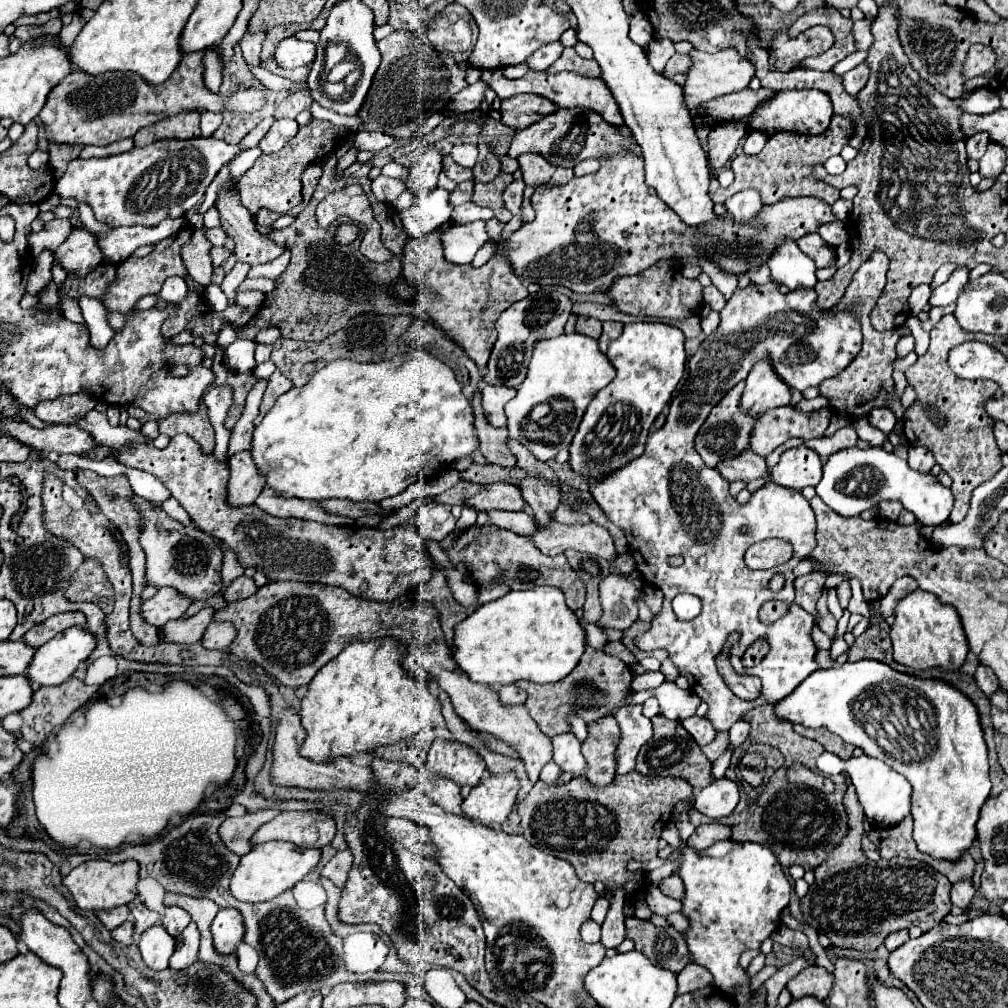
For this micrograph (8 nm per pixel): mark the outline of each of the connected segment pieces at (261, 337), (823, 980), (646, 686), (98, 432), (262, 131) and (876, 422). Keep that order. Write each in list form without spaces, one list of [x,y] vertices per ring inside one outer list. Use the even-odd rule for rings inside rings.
[[[266,326],[266,328],[262,328],[262,330],[256,334],[256,342],[272,344],[278,336],[280,336],[280,330],[278,330],[276,326]]]
[[[808,966],[798,976],[794,976],[786,986],[792,992],[794,998],[802,996],[816,996],[818,1000],[824,1000],[832,988],[834,976],[826,972],[822,966]]]
[[[656,670],[656,672],[644,672],[644,674],[638,674],[634,680],[632,680],[632,690],[634,692],[640,692],[640,690],[654,690],[662,684],[662,672]]]
[[[92,410],[84,418],[76,420],[76,426],[80,430],[86,430],[96,440],[96,444],[118,448],[118,450],[124,450],[132,444],[150,444],[152,442],[146,434],[142,434],[140,430],[130,430],[126,424],[110,426],[106,414],[102,414],[98,410]]]
[[[268,117],[262,120],[262,122],[260,122],[260,124],[258,124],[242,141],[242,148],[250,149],[256,147],[274,122],[274,117]]]
[[[874,408],[868,414],[868,420],[870,420],[870,424],[874,428],[882,430],[884,434],[888,434],[894,428],[894,424],[896,424],[896,416],[894,416],[894,412],[890,408]]]

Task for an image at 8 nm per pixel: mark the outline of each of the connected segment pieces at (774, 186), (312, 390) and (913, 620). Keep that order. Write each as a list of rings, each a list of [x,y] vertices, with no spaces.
[[[832,116],[832,122],[824,134],[810,136],[810,134],[798,134],[798,132],[776,132],[766,142],[764,150],[760,154],[748,156],[740,154],[732,158],[732,170],[736,174],[732,186],[722,188],[716,178],[710,180],[710,200],[712,202],[726,202],[730,196],[734,196],[740,190],[754,188],[760,192],[764,204],[774,204],[784,196],[814,196],[824,202],[833,205],[840,198],[840,190],[824,184],[822,180],[814,178],[810,168],[814,164],[824,164],[830,156],[838,154],[840,148],[848,142],[852,134],[852,122],[846,116]]]
[[[414,350],[406,354],[396,354],[390,360],[380,362],[354,362],[354,360],[332,360],[322,370],[314,374],[314,378],[302,386],[292,388],[286,394],[282,394],[268,416],[256,426],[254,440],[252,440],[252,456],[256,464],[266,472],[268,480],[274,490],[278,490],[284,496],[296,496],[304,500],[324,500],[324,498],[348,498],[354,502],[380,502],[388,496],[402,494],[410,484],[414,482],[430,482],[438,472],[444,468],[444,464],[450,464],[458,458],[470,458],[480,448],[480,438],[474,428],[474,414],[470,400],[462,394],[460,382],[456,380],[456,372],[442,362],[440,358],[432,356],[424,350]]]
[[[914,590],[898,600],[890,638],[894,646],[894,660],[914,670],[928,670],[930,666],[958,670],[968,654],[968,640],[956,608],[942,604],[938,596],[924,590]]]

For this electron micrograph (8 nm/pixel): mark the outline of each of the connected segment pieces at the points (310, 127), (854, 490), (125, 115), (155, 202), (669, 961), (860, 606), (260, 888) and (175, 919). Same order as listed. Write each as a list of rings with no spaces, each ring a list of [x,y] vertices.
[[[312,120],[310,124],[302,126],[298,130],[298,134],[278,152],[274,154],[262,154],[252,168],[248,168],[248,172],[240,178],[240,200],[242,204],[256,214],[260,208],[268,208],[280,214],[286,214],[290,208],[298,206],[302,202],[302,192],[300,192],[300,174],[302,170],[312,164],[312,162],[322,162],[332,148],[338,146],[338,140],[342,140],[342,136],[350,134],[348,128],[334,128],[334,124],[324,122],[324,120]]]
[[[844,448],[824,462],[824,476],[816,486],[816,494],[840,516],[858,516],[864,510],[878,508],[884,500],[898,500],[906,510],[914,512],[922,524],[938,526],[952,512],[952,490],[946,488],[932,472],[920,472],[884,448]]]
[[[206,50],[184,54],[182,64],[178,64],[176,72],[172,72],[172,76],[166,82],[162,82],[160,86],[148,84],[136,72],[102,72],[98,76],[82,72],[82,70],[70,72],[70,76],[66,76],[66,80],[62,80],[62,84],[58,84],[58,88],[54,88],[54,92],[50,92],[50,100],[46,100],[42,112],[38,114],[46,126],[48,140],[60,142],[60,144],[98,144],[98,146],[104,146],[104,144],[134,136],[140,128],[150,126],[162,118],[172,116],[172,114],[182,112],[182,110],[222,112],[224,108],[228,108],[228,110],[236,110],[236,112],[254,112],[254,110],[260,110],[264,106],[262,92],[242,90],[240,98],[234,96],[234,98],[226,98],[226,100],[210,94],[208,88],[204,86],[204,62],[202,62],[204,54],[206,54]]]
[[[212,136],[190,140],[154,140],[148,146],[138,146],[128,152],[106,158],[74,158],[64,176],[56,182],[60,198],[84,200],[92,206],[96,220],[118,226],[154,226],[166,218],[184,216],[194,208],[206,186],[218,170],[234,158],[238,145],[230,145]]]
[[[636,916],[626,918],[626,934],[636,942],[636,950],[646,954],[652,964],[680,972],[690,962],[688,944],[684,934],[668,928],[658,928],[650,920],[640,920]]]
[[[858,578],[849,580],[852,589],[852,597],[849,602],[848,610],[850,612],[858,612],[862,616],[866,616],[866,610],[864,610],[864,598],[862,598],[862,588]]]
[[[272,840],[266,844],[254,846],[248,854],[240,858],[240,864],[230,880],[230,892],[234,898],[242,902],[266,902],[284,890],[292,888],[300,882],[318,862],[320,862],[320,848],[298,848],[284,840]]]
[[[166,906],[162,924],[172,936],[178,936],[182,932],[182,928],[188,926],[188,922],[190,922],[190,914],[184,908],[180,908],[180,906]]]

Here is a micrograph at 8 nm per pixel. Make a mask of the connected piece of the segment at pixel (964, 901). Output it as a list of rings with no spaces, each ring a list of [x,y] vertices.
[[[960,880],[960,882],[954,882],[952,884],[952,892],[950,892],[950,898],[952,898],[952,904],[966,910],[968,904],[972,902],[974,898],[974,892],[976,892],[976,886],[974,882],[970,880]]]

